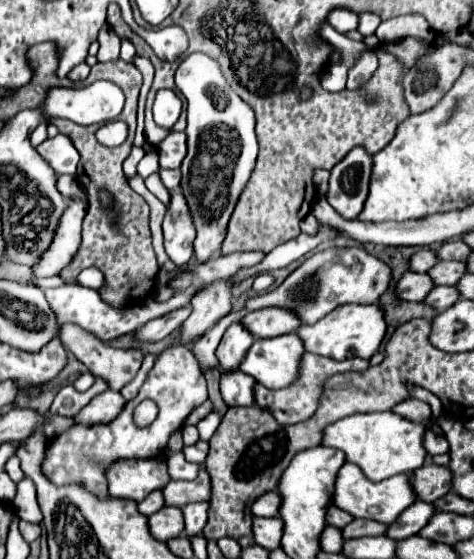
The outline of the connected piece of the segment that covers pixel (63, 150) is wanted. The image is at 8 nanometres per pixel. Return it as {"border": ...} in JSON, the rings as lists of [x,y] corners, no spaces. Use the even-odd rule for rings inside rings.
{"border":[[[57,134],[55,138],[45,140],[37,146],[37,152],[57,170],[59,174],[75,175],[80,160],[73,142],[65,134]]]}

